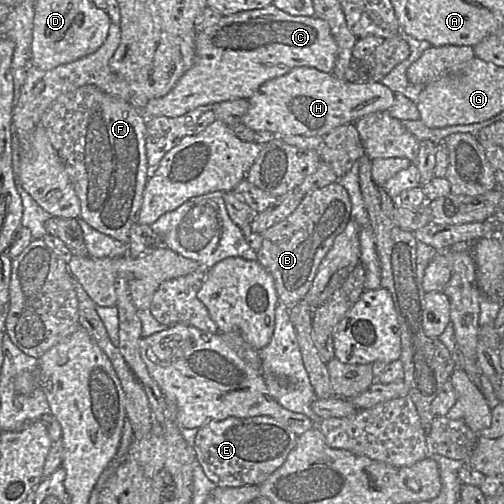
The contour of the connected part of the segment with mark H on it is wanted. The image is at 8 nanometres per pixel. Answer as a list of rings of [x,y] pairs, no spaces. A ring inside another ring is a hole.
[[[302,66],[262,84],[248,99],[249,108],[242,123],[255,132],[268,131],[277,137],[324,135],[369,114],[387,111],[395,95],[381,82],[349,82],[331,73]]]

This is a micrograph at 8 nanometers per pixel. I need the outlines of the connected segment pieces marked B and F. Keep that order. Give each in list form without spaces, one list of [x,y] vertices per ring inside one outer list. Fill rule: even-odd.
[[[335,182],[307,193],[287,218],[262,233],[257,261],[273,276],[279,300],[288,313],[309,292],[322,260],[352,219],[351,210],[347,190]]]
[[[85,85],[59,97],[44,113],[40,123],[79,198],[80,220],[115,240],[127,243],[130,229],[137,223],[144,189],[152,170],[147,159],[146,118],[142,111],[95,85]]]

